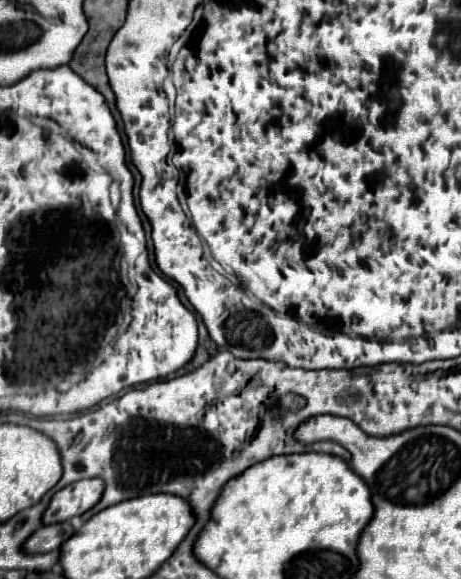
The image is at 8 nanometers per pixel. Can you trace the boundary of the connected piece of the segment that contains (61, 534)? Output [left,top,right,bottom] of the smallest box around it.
[23,523,73,555]

